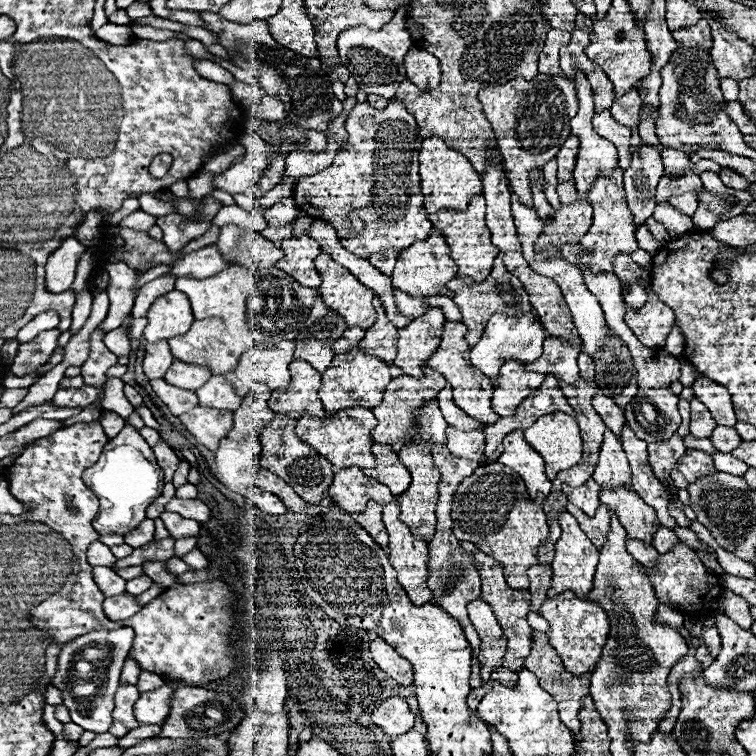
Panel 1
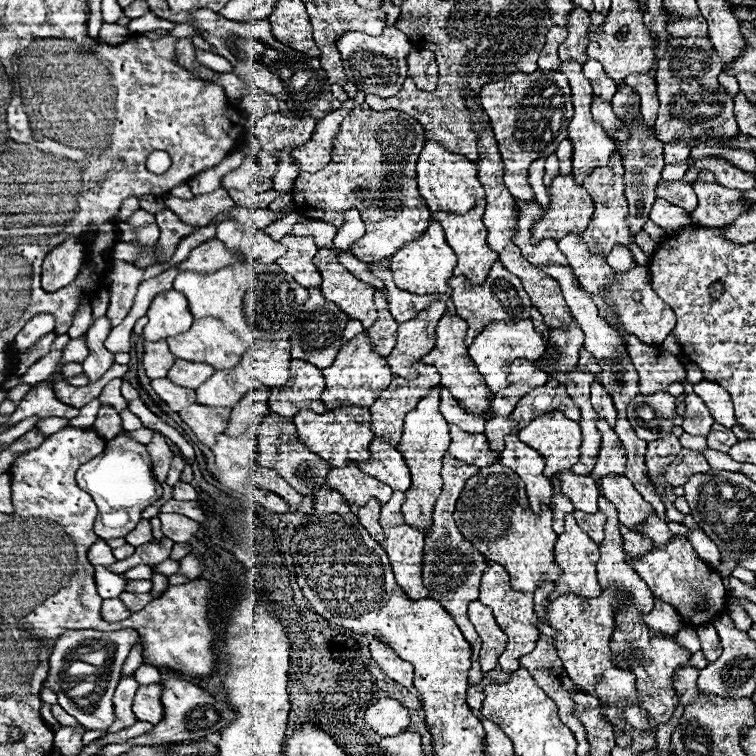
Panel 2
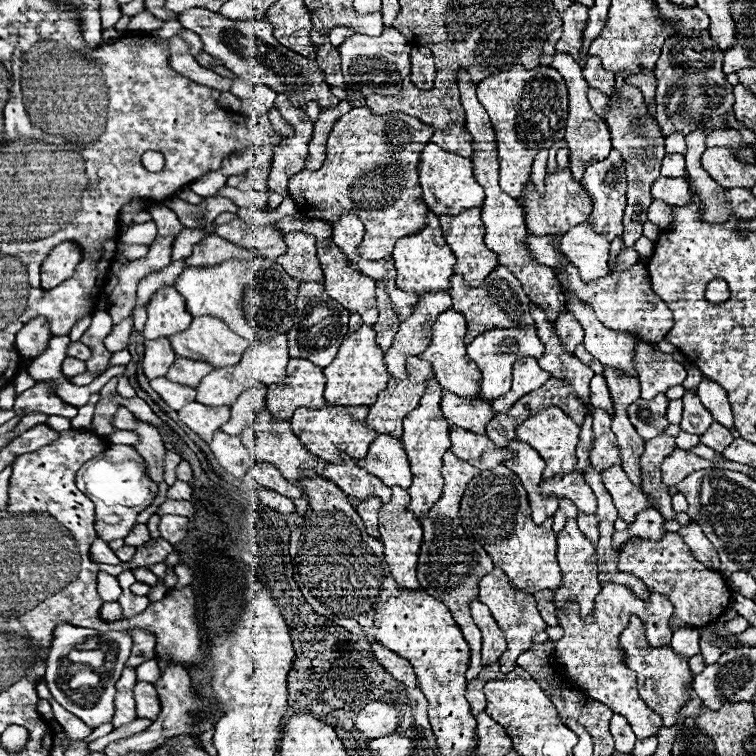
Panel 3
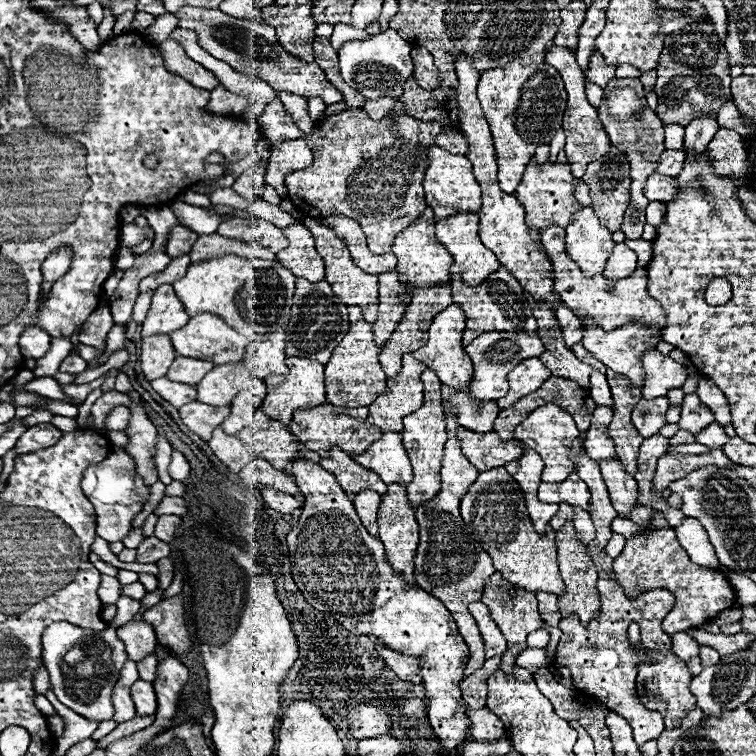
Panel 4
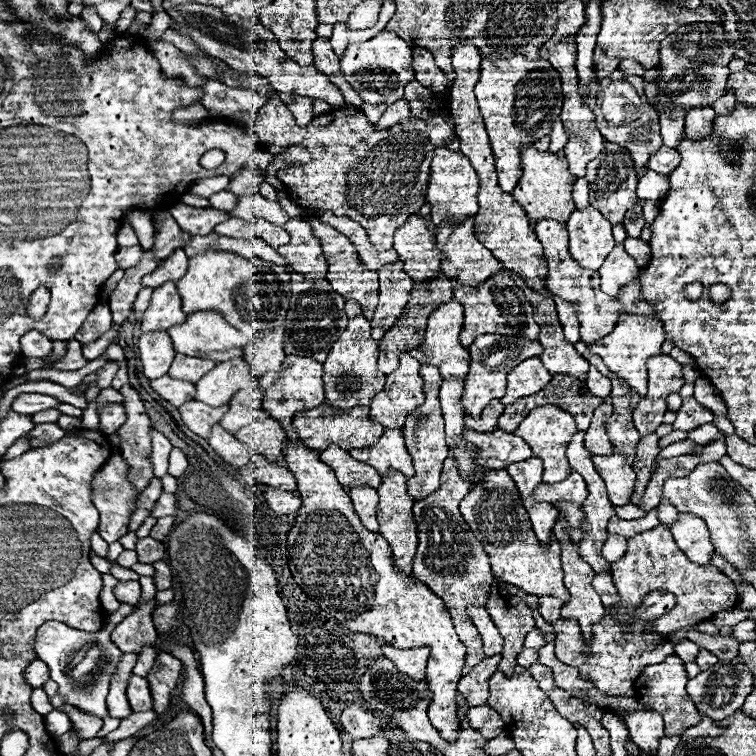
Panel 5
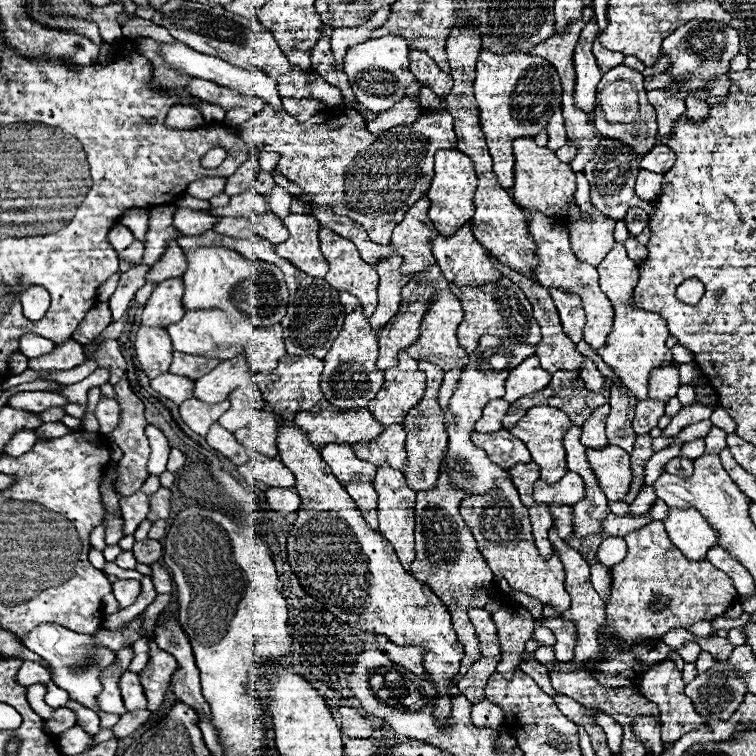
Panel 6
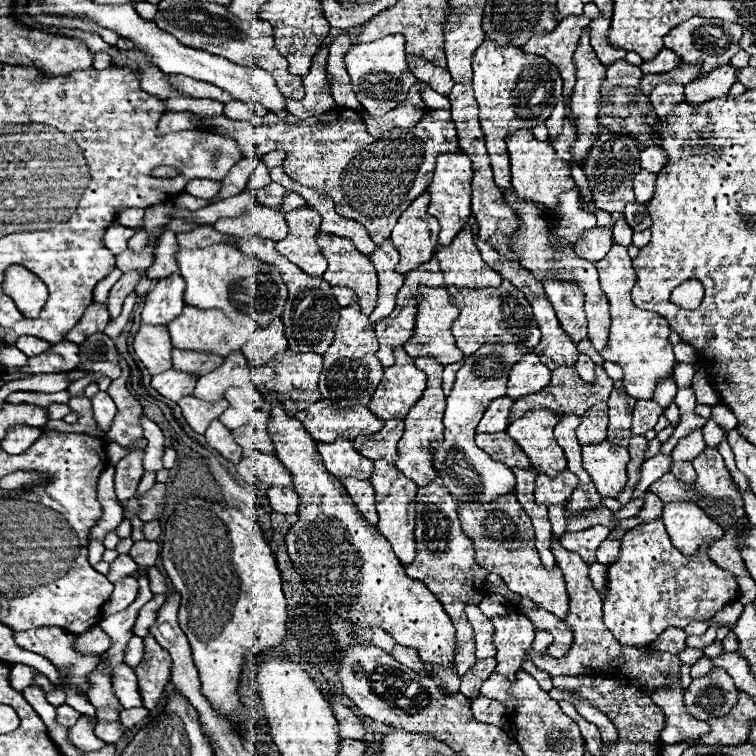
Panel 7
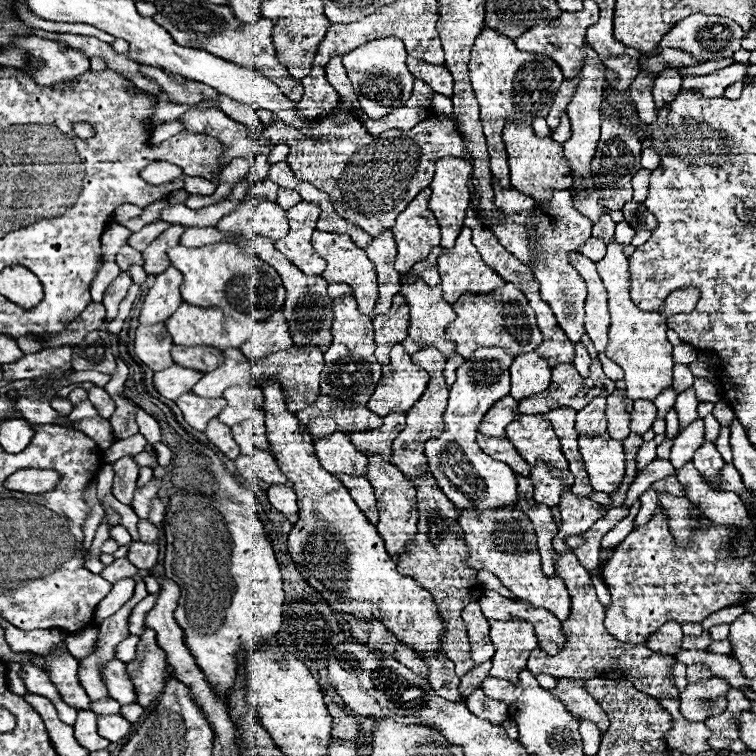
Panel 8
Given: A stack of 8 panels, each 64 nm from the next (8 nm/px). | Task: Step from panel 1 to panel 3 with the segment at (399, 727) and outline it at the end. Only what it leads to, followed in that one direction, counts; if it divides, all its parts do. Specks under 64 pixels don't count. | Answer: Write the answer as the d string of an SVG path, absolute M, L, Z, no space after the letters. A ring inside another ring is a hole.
M378 698L374 702L366 702L366 706L358 710L358 720L358 730L362 730L368 740L390 736L400 724L400 708Z

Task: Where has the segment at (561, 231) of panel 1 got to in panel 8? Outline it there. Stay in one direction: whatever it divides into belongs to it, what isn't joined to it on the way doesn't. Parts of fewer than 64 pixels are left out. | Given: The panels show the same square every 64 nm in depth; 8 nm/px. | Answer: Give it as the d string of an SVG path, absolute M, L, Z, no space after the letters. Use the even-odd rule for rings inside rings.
M508 122L504 130L504 144L508 150L508 164L510 164L510 180L512 188L520 190L522 194L534 198L536 202L550 202L554 190L570 190L574 178L570 176L570 168L562 156L562 148L552 138L538 138L534 130L526 124Z

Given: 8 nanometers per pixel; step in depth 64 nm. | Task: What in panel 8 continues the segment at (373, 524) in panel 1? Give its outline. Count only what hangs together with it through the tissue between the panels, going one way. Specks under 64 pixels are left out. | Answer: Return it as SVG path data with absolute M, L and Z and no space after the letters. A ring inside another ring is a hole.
M340 476L342 484L348 488L348 492L352 494L354 502L358 504L358 508L364 512L364 516L376 524L378 522L378 510L376 510L376 498L374 498L374 490L370 486L370 482L364 476Z

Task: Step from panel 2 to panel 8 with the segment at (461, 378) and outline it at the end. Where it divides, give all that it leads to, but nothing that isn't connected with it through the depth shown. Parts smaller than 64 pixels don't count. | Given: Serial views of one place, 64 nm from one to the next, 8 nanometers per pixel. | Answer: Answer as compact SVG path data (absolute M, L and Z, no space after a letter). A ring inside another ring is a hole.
M404 274L400 278L400 294L406 296L408 306L410 306L410 326L408 326L408 338L402 342L402 346L406 348L408 354L414 354L418 350L426 350L426 348L438 348L444 356L444 360L450 360L452 356L456 356L456 346L454 342L450 342L446 338L446 326L456 318L456 312L452 310L452 306L444 300L442 296L442 288L430 288L426 282L416 280L416 282L408 282L408 276Z

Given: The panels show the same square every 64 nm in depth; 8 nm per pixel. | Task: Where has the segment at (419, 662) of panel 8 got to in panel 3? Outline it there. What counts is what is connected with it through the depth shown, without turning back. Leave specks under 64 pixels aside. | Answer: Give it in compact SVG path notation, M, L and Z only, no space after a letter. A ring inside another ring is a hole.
M374 642L372 644L372 652L374 658L380 662L380 666L390 672L400 684L404 684L406 688L414 688L416 686L416 674L410 666L410 662L406 662L404 658L400 658L398 654L394 654L392 650L386 650L382 644Z

